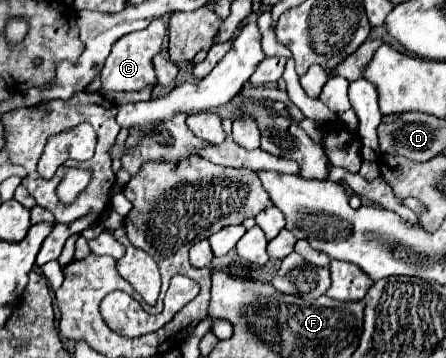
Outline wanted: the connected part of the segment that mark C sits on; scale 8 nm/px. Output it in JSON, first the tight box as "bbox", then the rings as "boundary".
{"bbox":[101,18,167,91],"boundary":[[[161,18],[153,20],[147,28],[124,35],[113,45],[105,67],[101,69],[101,91],[141,91],[149,83],[157,83],[151,59],[161,51],[167,27]]]}

